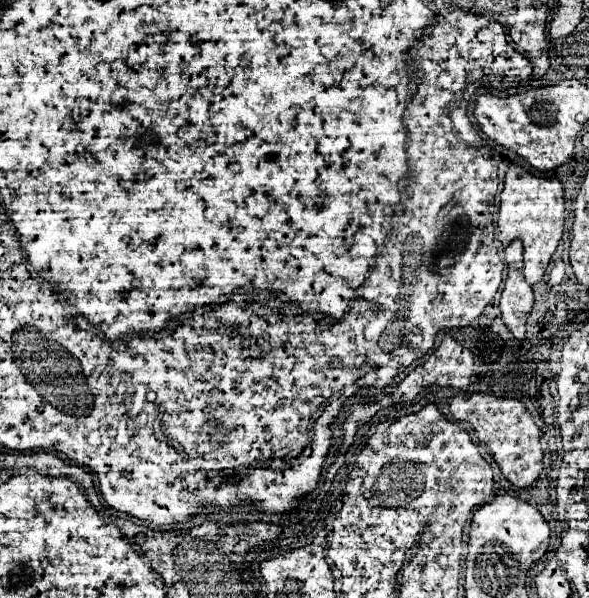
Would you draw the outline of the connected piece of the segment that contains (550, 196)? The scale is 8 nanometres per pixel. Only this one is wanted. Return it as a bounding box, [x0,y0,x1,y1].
[497,165,565,285]

